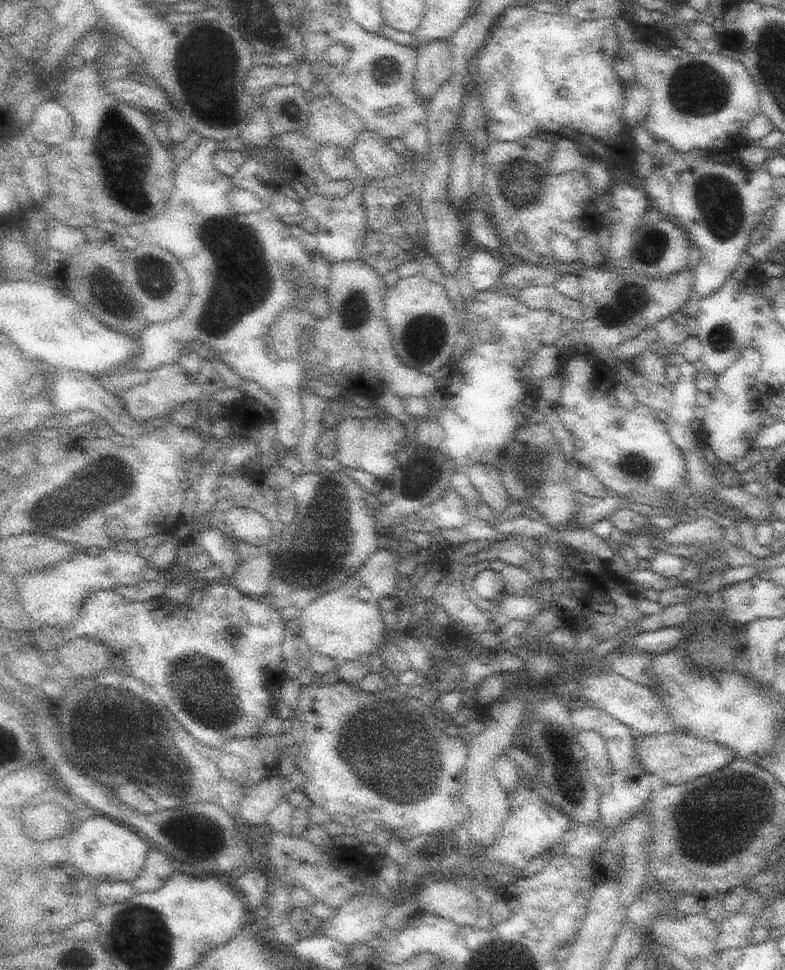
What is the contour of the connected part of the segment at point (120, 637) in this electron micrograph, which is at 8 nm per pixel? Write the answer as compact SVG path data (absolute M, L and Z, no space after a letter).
M216 579L204 588L200 606L192 609L187 604L170 602L164 594L135 602L110 589L100 590L86 598L83 613L62 635L64 643L74 638L88 638L106 644L115 657L123 659L130 673L156 690L174 718L196 740L210 748L224 748L231 740L261 739L265 734L263 729L275 714L286 678L281 652L286 625L282 613L272 605L244 594L233 582Z

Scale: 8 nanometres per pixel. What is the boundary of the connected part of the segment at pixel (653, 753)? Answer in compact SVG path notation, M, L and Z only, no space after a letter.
M678 732L676 734L660 733L652 736L635 738L636 756L642 762L644 770L651 776L653 782L659 785L683 785L692 780L698 780L724 768L732 762L732 752L724 748L722 744L716 744L711 740L704 740L699 736Z

